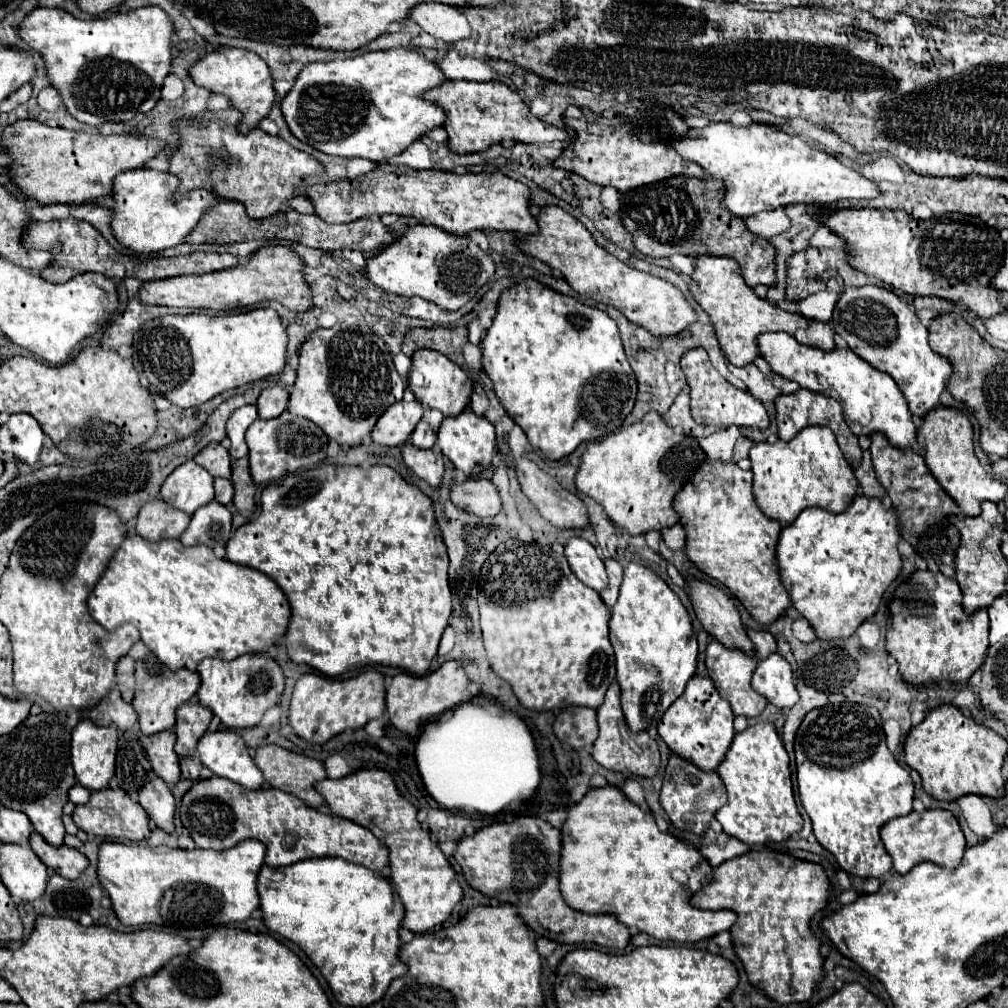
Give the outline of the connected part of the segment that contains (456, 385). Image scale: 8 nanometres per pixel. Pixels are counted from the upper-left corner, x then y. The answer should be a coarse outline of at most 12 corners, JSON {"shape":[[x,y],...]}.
{"shape":[[416,351],[408,387],[444,417],[462,413],[474,391],[464,369]]}

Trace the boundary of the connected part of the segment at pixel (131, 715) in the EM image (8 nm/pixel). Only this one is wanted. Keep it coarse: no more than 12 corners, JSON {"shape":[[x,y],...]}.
{"shape":[[114,687],[94,711],[84,717],[96,725],[116,725],[128,731],[138,713]]}

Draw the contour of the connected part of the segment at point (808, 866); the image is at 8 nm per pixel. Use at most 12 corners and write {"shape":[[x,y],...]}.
{"shape":[[774,849],[722,863],[694,895],[732,909],[734,949],[776,1003],[824,973],[810,921],[822,865]]}

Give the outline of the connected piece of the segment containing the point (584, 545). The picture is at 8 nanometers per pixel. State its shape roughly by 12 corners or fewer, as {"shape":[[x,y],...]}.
{"shape":[[570,537],[564,551],[574,575],[602,591],[606,569],[584,537]]}

